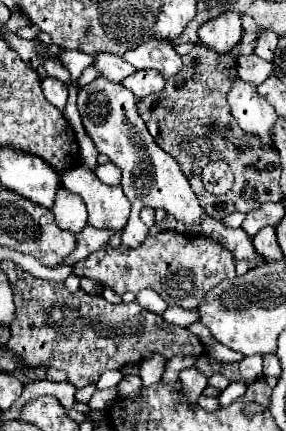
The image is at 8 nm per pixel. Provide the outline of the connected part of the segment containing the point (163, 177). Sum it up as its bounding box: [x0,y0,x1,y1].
[77,76,267,268]

